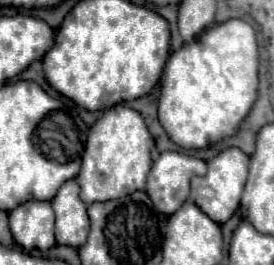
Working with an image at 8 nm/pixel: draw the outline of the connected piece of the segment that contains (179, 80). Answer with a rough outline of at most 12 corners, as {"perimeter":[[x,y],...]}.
{"perimeter":[[242,19],[174,51],[158,119],[184,149],[236,135],[258,89]]}

